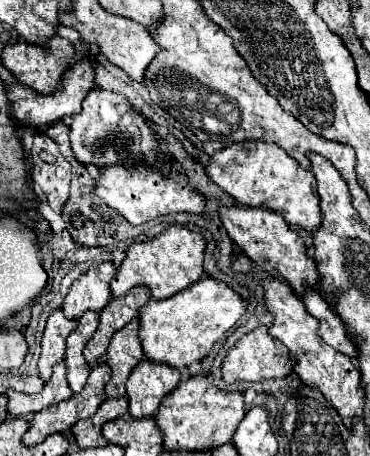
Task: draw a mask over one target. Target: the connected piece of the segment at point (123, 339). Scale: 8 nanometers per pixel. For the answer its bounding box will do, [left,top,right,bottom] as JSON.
[105,318,143,398]

